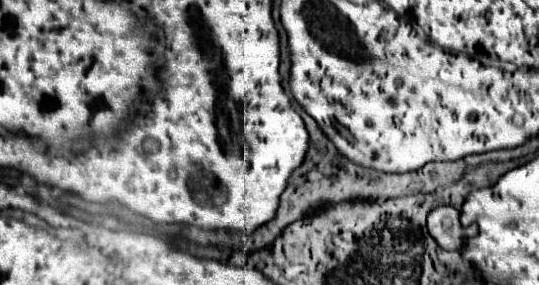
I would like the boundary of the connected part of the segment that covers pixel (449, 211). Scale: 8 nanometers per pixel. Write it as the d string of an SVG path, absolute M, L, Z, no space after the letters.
M438 206L428 214L428 232L444 250L462 250L468 238L460 224L460 210L452 206Z

